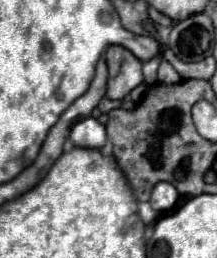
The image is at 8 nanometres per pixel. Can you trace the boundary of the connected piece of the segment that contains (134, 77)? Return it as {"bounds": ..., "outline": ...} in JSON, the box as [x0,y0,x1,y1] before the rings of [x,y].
{"bounds":[105,45,143,99],"outline":[[[109,45],[105,55],[121,55],[121,67],[117,75],[111,75],[109,87],[107,87],[107,97],[109,99],[123,99],[127,97],[137,85],[143,83],[143,63],[125,47],[121,45]]]}

